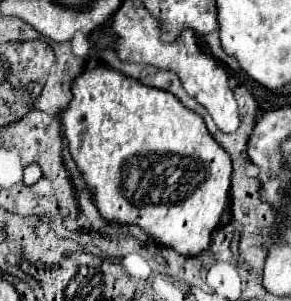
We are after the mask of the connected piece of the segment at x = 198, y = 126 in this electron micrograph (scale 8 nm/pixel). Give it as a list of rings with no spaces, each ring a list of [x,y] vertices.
[[[105,64],[77,76],[73,82],[73,100],[61,116],[71,156],[105,222],[135,224],[159,244],[183,256],[201,254],[211,244],[211,234],[219,226],[223,210],[229,204],[231,160],[217,140],[209,136],[201,116],[185,108],[171,92],[145,86]]]

